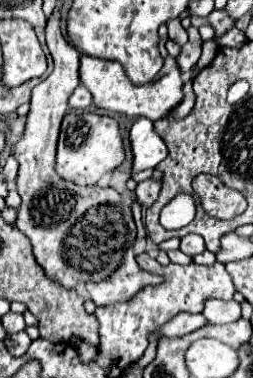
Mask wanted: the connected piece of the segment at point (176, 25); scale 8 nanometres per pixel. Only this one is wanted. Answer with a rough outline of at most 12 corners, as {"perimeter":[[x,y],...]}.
{"perimeter":[[179,18],[169,20],[169,39],[179,45],[187,41],[187,31]]}

